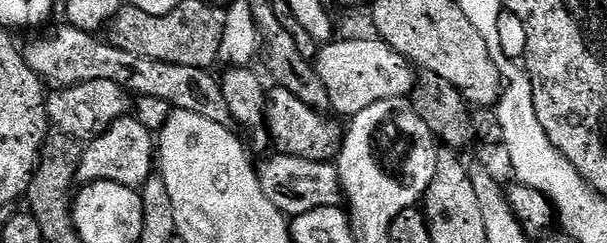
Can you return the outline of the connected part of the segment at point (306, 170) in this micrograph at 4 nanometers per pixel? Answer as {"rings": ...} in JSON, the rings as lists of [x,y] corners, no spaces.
{"rings":[[[280,152],[274,153],[274,158],[269,158],[265,163],[256,167],[257,179],[263,188],[263,196],[275,204],[281,213],[286,216],[296,216],[303,212],[315,212],[315,208],[331,208],[341,206],[343,195],[341,193],[341,181],[336,165],[332,161],[316,162],[315,160],[303,160],[299,156],[291,156]]]}

